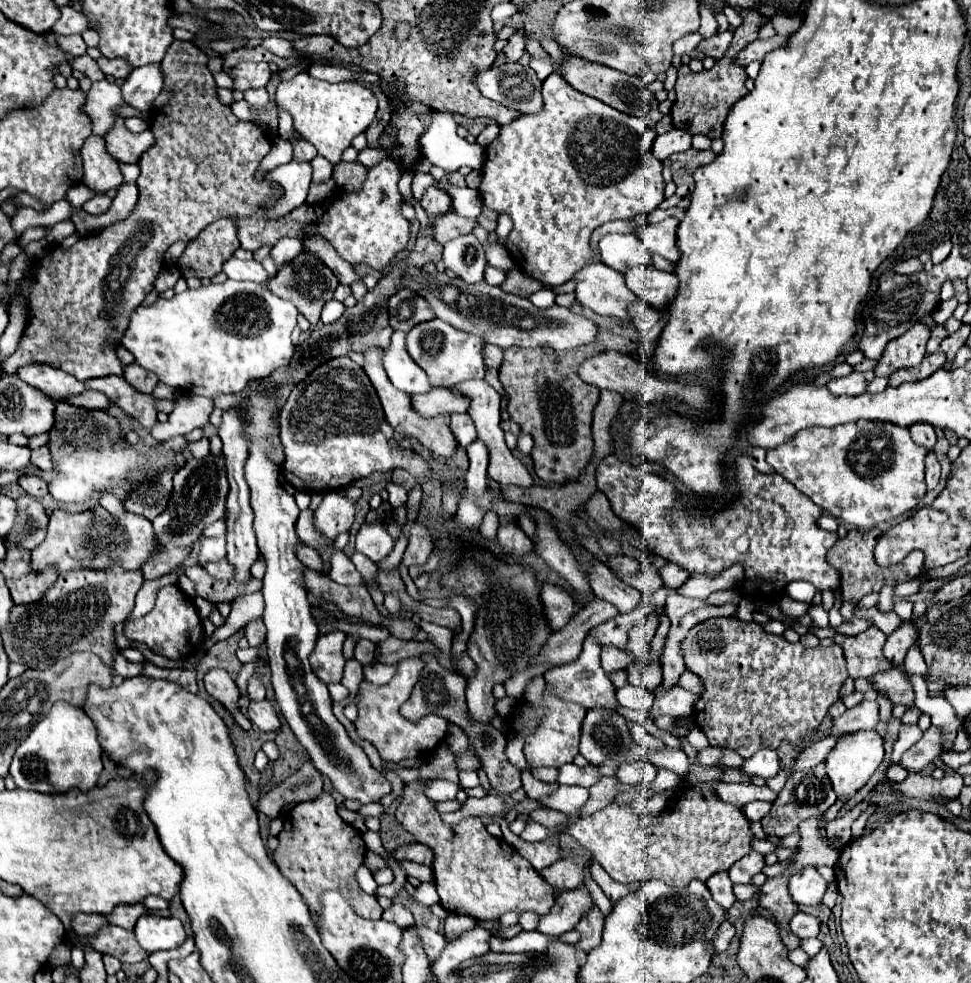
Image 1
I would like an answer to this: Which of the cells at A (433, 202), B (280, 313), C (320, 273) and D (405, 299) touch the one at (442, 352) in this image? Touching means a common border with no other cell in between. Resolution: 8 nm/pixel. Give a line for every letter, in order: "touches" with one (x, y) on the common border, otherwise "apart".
A: apart
B: apart
C: apart
D: touches (420, 322)

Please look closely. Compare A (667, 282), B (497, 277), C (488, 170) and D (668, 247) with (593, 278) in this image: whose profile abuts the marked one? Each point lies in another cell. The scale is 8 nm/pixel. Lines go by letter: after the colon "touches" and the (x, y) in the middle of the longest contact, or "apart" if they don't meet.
A: touches (628, 287)
B: apart
C: touches (580, 268)
D: apart

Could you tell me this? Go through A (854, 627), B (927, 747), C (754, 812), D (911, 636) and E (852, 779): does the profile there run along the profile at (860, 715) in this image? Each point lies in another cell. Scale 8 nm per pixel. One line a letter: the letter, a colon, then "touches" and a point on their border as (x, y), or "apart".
A: apart
B: apart
C: apart
D: apart
E: touches (860, 731)

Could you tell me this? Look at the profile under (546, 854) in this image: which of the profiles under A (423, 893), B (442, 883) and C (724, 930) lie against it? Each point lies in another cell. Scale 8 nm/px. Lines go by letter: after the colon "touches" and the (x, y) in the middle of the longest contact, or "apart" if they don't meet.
A: apart
B: touches (520, 854)
C: apart

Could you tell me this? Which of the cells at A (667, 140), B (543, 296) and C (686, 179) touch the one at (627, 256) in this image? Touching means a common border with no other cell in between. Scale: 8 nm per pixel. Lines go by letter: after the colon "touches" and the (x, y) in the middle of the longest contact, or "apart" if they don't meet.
A: apart
B: apart
C: apart

